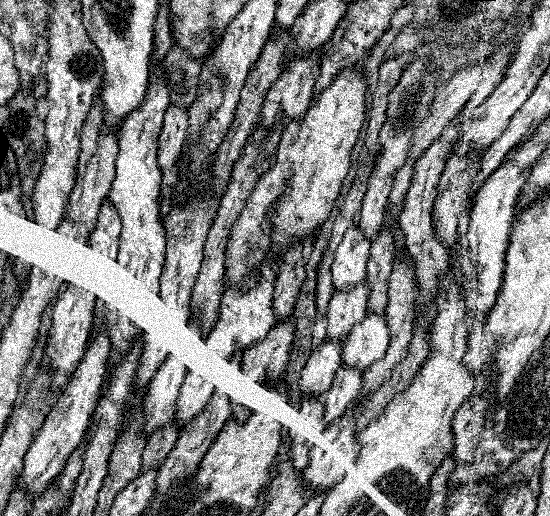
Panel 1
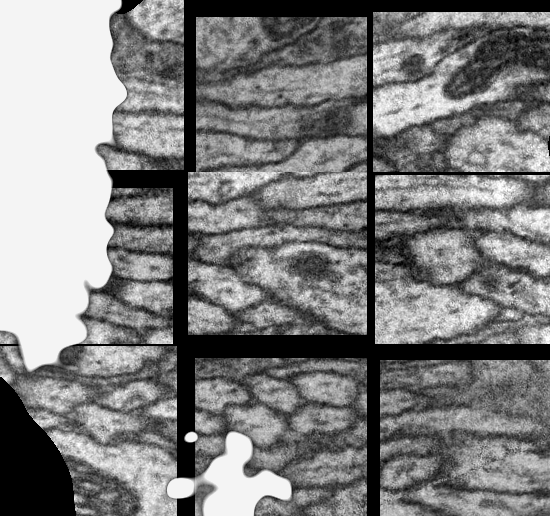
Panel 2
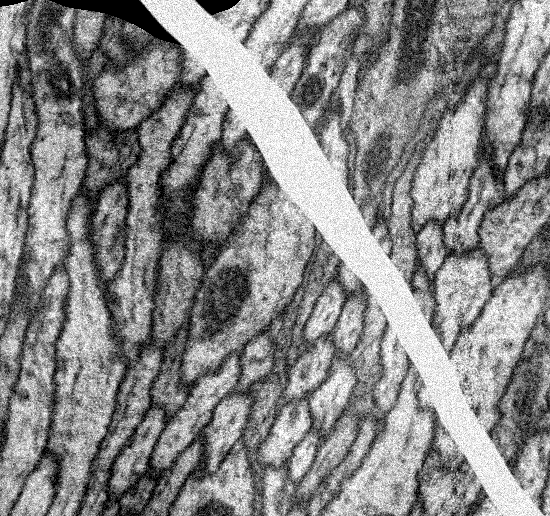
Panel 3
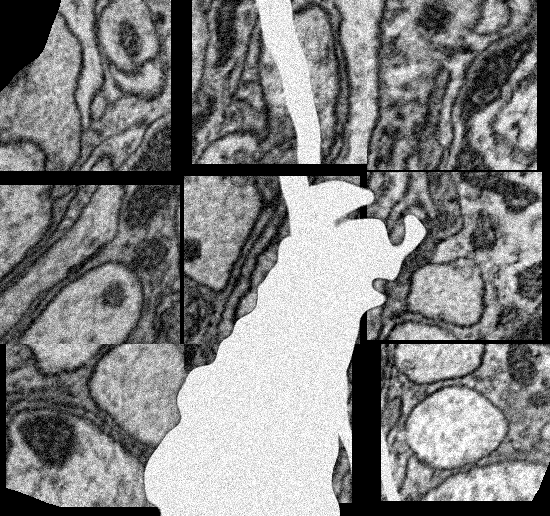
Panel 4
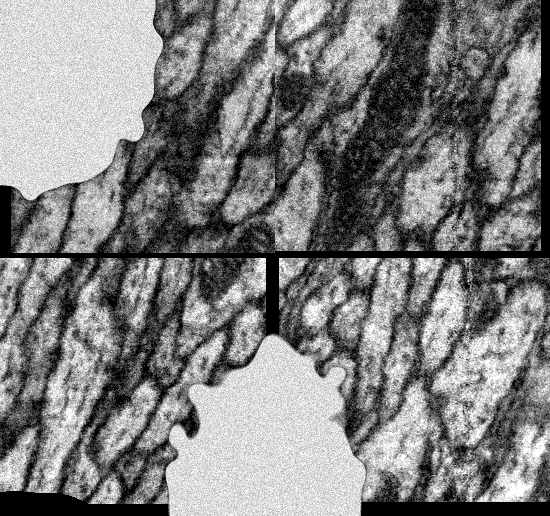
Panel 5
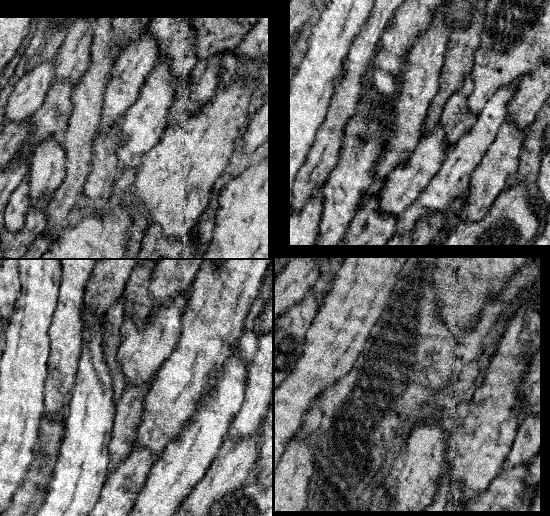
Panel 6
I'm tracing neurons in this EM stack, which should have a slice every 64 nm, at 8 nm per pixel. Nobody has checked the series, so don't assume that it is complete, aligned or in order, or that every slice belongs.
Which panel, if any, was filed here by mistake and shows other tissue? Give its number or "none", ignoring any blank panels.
4

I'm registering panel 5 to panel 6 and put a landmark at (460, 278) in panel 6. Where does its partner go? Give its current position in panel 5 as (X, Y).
(462, 18)

